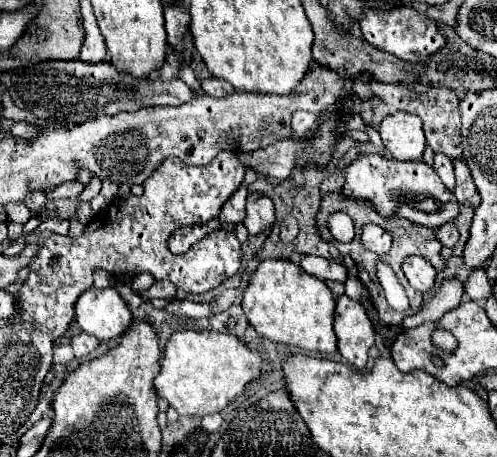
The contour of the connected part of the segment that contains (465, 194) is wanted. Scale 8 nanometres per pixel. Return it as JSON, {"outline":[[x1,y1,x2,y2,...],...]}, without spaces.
{"outline":[[453,160,455,166,455,178,457,178,457,186,455,186,455,198,461,204,471,204,477,206,479,204,479,192,475,188,475,182,471,180,471,172,467,168,467,164,463,160]]}

